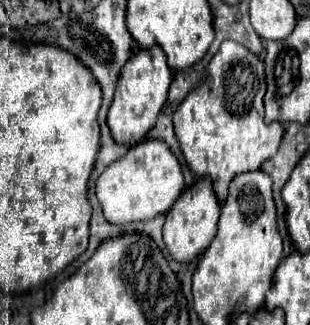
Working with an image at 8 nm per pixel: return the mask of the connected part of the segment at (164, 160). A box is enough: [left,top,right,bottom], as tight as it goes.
[96,140,184,224]

